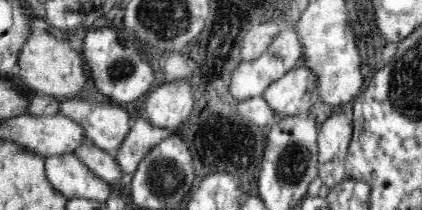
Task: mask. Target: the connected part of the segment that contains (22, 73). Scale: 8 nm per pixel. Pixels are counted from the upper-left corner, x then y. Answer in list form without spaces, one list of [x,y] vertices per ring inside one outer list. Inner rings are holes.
[[[34,26],[31,27],[26,41],[23,42],[22,49],[18,53],[18,74],[28,87],[36,90],[39,94],[58,97],[60,100],[78,96],[78,93],[86,87],[86,80],[90,79],[84,73],[80,52],[75,51],[69,41],[66,39],[60,41],[60,39],[56,39],[56,36],[35,30]]]

